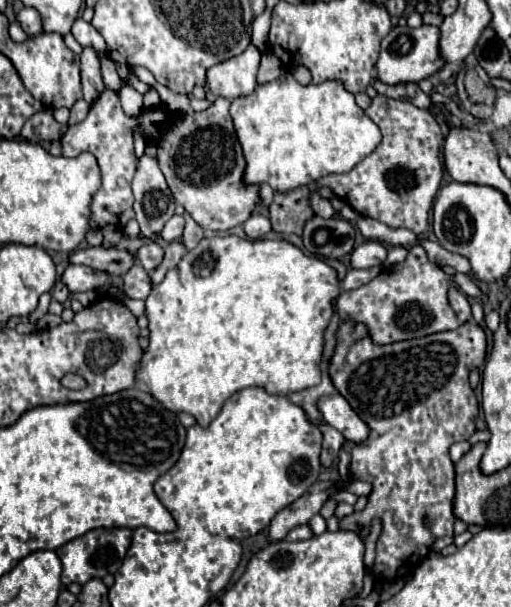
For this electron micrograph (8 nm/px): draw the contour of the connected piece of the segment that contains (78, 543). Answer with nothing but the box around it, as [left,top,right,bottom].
[57,528,133,586]

